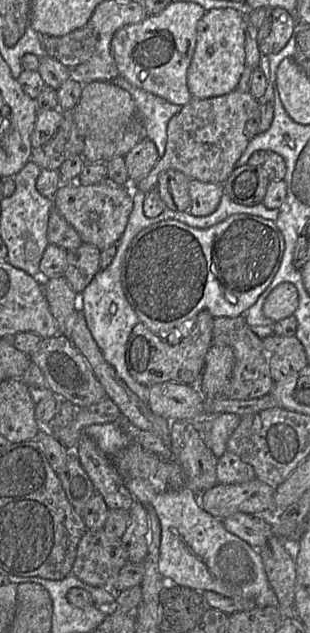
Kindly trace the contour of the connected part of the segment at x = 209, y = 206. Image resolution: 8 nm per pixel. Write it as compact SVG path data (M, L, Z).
M189 181L191 206L189 213L195 217L212 214L218 207L223 195L223 184Z

